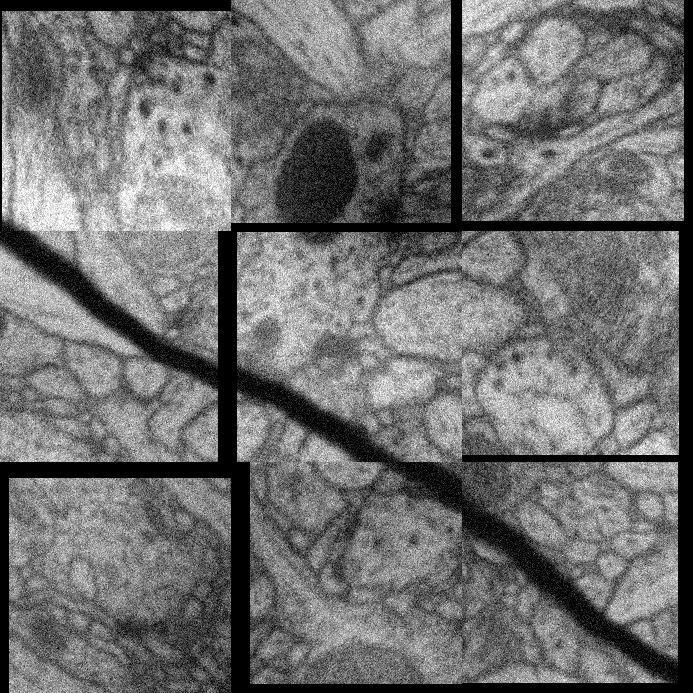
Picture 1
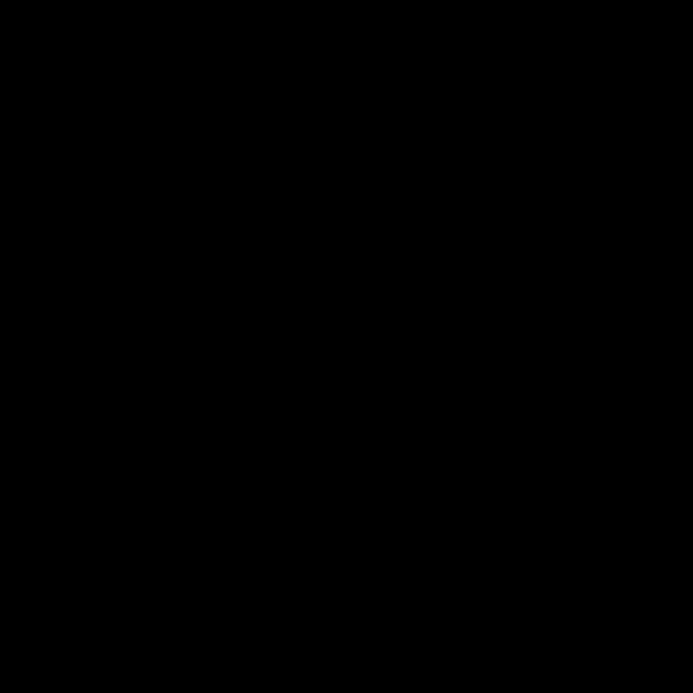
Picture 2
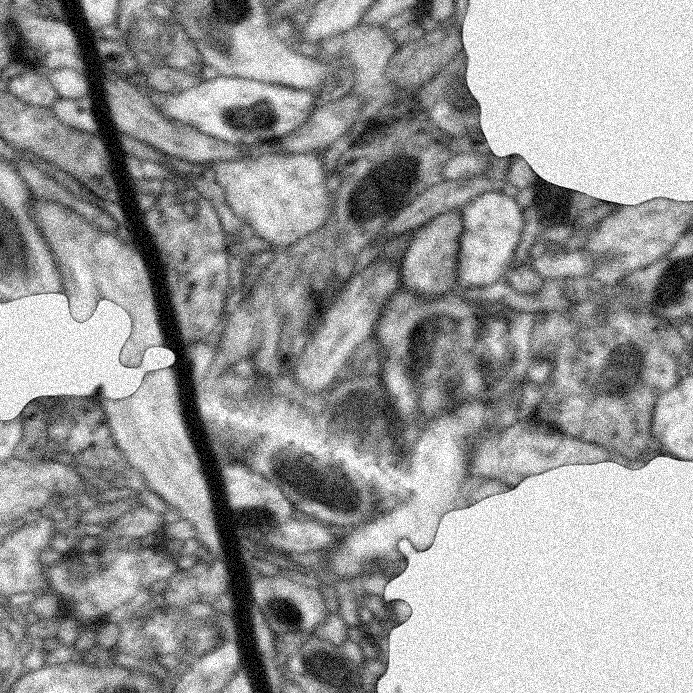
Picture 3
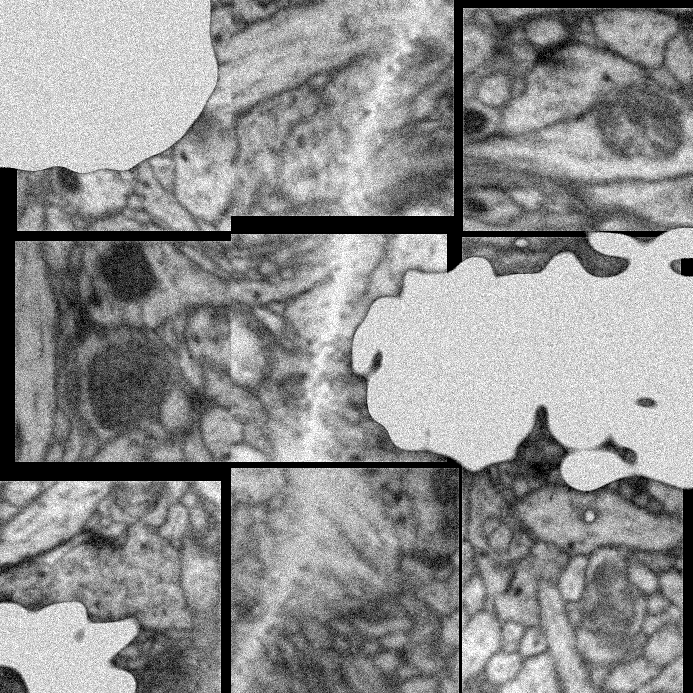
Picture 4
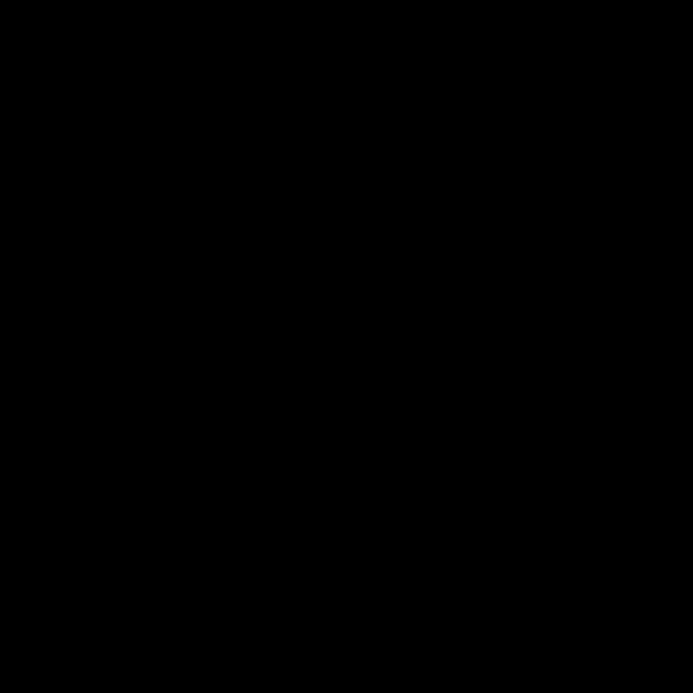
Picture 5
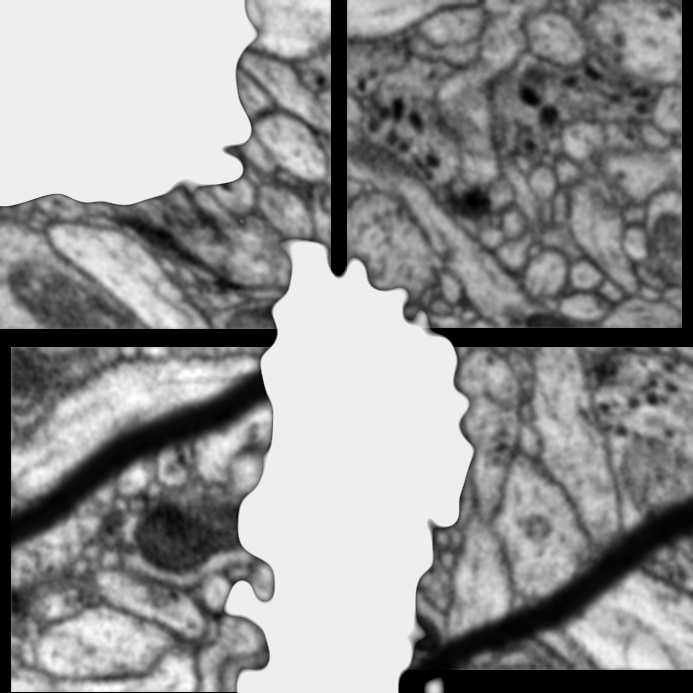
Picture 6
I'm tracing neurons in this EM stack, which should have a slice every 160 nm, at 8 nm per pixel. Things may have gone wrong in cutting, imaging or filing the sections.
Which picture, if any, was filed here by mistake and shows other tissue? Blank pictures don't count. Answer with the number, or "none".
none

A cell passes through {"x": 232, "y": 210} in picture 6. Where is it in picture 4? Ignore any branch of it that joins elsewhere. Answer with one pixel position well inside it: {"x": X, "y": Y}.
{"x": 176, "y": 527}

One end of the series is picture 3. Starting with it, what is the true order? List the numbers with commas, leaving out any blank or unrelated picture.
3, 4, 6, 1

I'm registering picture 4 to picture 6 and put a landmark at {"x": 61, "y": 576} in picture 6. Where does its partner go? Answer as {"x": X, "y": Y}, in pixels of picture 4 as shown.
{"x": 319, "y": 250}

